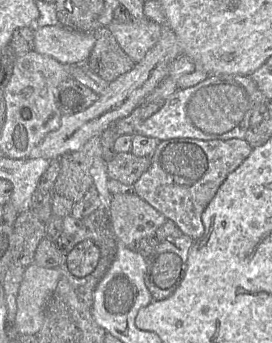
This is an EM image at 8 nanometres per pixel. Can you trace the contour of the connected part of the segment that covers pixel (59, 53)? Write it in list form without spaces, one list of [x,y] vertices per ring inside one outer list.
[[[62,25],[34,26],[34,50],[62,64],[86,63],[94,44],[92,32],[82,32]]]

